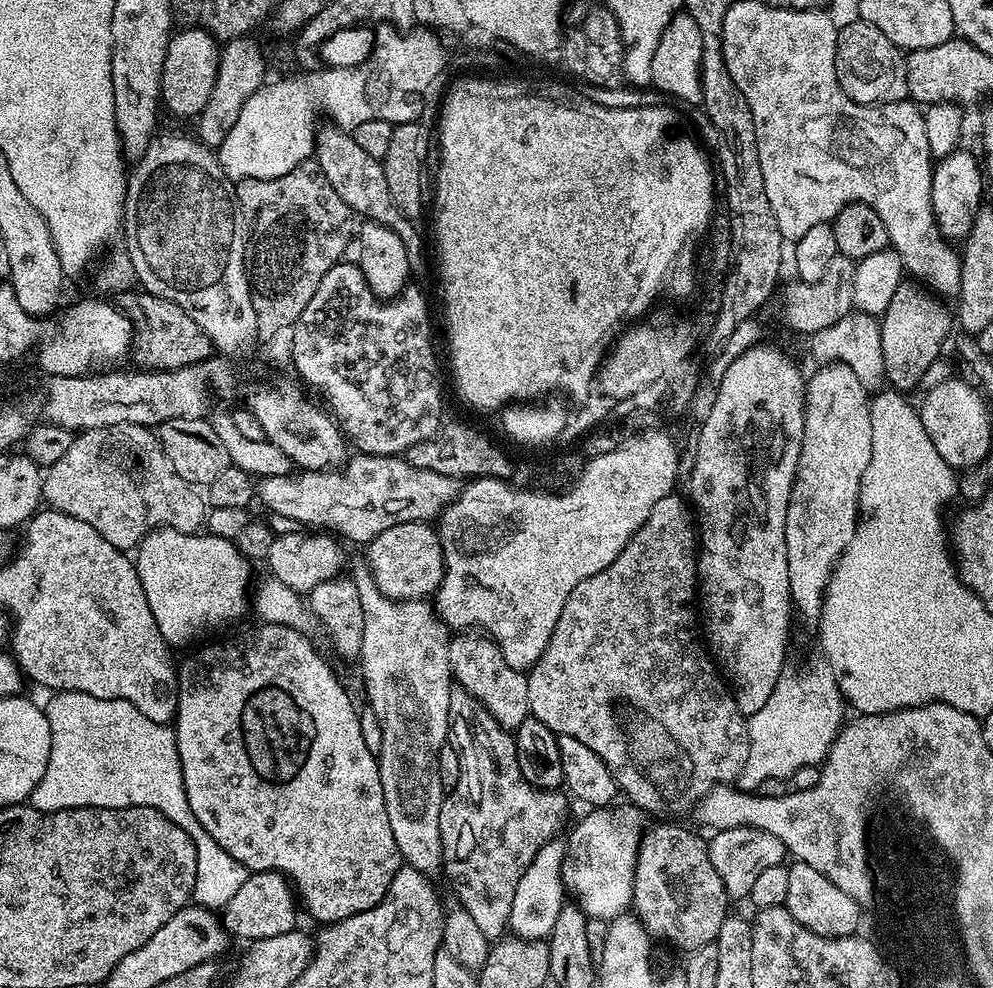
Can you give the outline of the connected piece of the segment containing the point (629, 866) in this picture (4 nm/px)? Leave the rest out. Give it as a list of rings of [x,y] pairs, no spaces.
[[[635,806],[616,807],[585,811],[585,816],[573,826],[572,833],[566,836],[562,862],[562,882],[576,907],[581,908],[585,916],[591,919],[609,922],[615,916],[623,915],[631,905],[642,835],[640,809]]]

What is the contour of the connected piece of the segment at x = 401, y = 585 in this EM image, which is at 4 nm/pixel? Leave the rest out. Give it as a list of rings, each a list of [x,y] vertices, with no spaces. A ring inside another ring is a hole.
[[[422,520],[402,522],[398,526],[390,526],[390,530],[382,530],[378,538],[366,545],[366,552],[366,563],[378,590],[382,590],[382,594],[392,600],[420,600],[431,597],[444,577],[440,533],[431,523]]]

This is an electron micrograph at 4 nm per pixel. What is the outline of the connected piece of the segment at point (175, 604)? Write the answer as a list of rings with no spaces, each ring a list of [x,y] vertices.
[[[155,528],[140,541],[134,552],[136,573],[146,590],[146,602],[150,602],[150,614],[158,622],[158,630],[169,646],[188,644],[195,636],[204,636],[215,628],[232,624],[250,608],[250,562],[236,549],[235,543],[225,536],[179,532],[173,528]]]

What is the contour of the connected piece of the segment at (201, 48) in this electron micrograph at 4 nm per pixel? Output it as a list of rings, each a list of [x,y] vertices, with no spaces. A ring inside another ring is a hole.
[[[181,27],[169,40],[166,50],[166,62],[160,79],[160,99],[163,107],[169,108],[176,116],[199,117],[206,102],[210,102],[210,94],[218,78],[221,51],[221,41],[217,40],[207,28]]]

